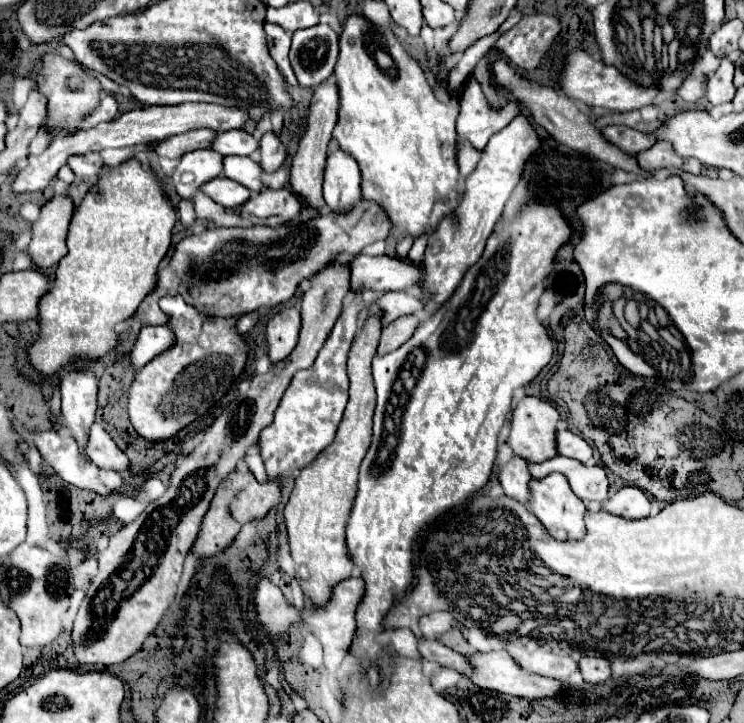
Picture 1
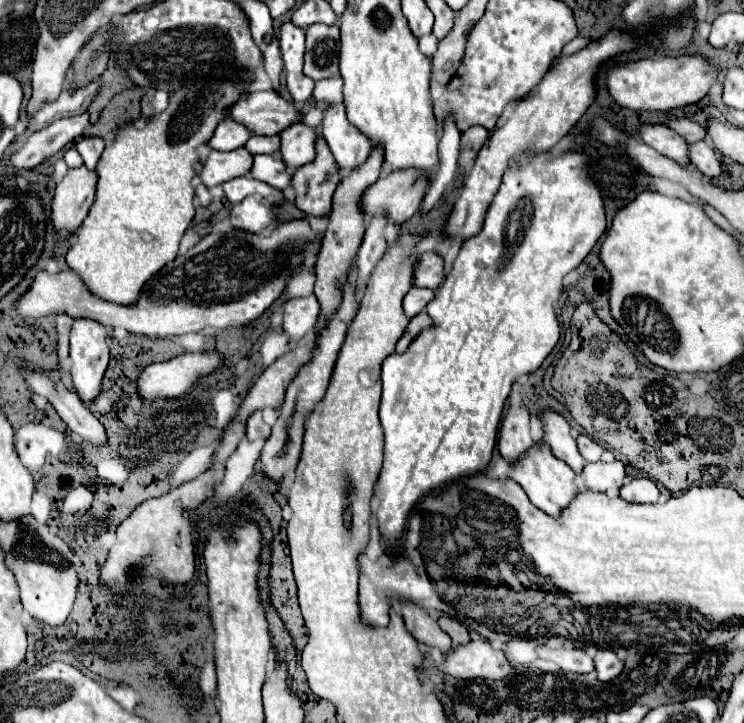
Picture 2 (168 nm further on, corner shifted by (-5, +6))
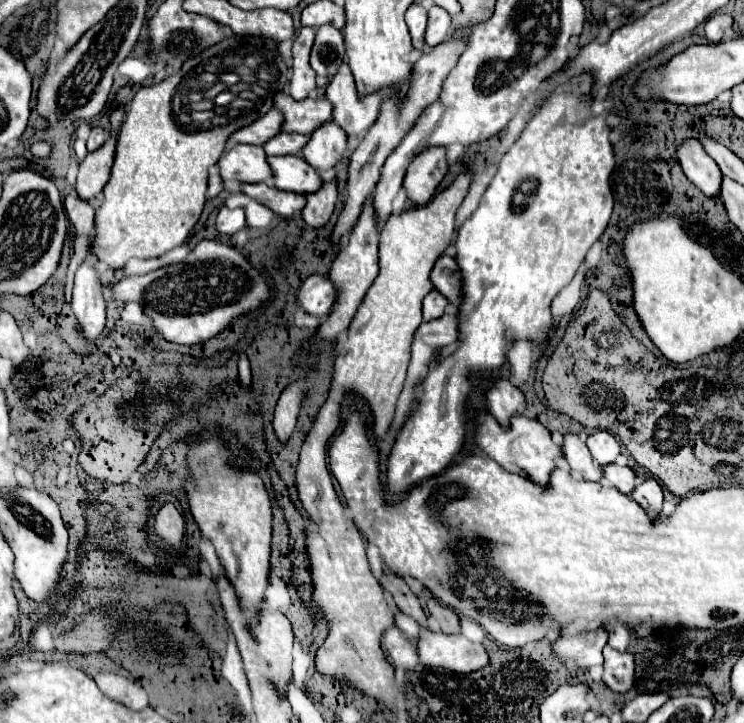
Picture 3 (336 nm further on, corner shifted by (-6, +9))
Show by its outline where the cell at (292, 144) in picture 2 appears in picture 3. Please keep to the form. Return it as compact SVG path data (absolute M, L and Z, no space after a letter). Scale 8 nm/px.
M333 121L327 125L321 125L321 129L315 129L315 133L309 135L307 145L301 149L301 157L315 169L333 169L347 147L347 135L341 127L337 127Z

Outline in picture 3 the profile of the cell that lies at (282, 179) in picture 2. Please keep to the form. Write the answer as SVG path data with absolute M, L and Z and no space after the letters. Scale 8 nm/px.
M299 155L267 157L267 163L271 165L273 185L277 189L293 191L293 193L311 193L321 187L319 175Z

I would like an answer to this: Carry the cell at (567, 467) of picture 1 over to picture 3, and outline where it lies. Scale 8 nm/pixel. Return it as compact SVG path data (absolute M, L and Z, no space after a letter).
M617 463L603 465L601 483L609 485L609 487L615 487L621 493L629 495L633 491L633 487L635 487L635 473L633 473L633 469L625 467L625 465L617 465Z

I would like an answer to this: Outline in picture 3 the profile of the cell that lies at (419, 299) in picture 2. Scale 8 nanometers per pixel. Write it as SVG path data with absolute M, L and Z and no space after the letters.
M431 289L423 299L423 321L441 317L445 313L447 305L449 305L449 301L437 289Z

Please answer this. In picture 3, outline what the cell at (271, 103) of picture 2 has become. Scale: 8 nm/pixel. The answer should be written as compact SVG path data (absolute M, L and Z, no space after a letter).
M279 91L273 97L273 109L283 113L281 131L309 135L321 123L331 121L331 103L325 99L303 99L295 101L287 93Z

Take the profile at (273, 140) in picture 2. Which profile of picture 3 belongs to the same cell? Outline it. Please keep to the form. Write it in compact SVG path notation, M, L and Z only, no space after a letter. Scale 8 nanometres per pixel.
M279 133L271 137L263 149L267 155L295 155L303 149L307 143L307 135L297 135L297 133Z

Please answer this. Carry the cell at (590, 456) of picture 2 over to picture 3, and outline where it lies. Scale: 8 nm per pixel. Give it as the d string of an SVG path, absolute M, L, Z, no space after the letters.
M597 431L593 435L589 435L587 439L587 447L591 451L591 457L599 463L599 465L607 465L613 463L617 459L617 455L621 453L619 443L615 441L615 437L607 431Z

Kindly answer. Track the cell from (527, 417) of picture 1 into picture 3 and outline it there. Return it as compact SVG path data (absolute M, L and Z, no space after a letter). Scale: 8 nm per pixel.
M567 433L565 441L563 441L563 455L565 455L565 459L573 471L583 475L587 481L599 481L601 467L591 459L587 445L581 443L577 439L577 435Z

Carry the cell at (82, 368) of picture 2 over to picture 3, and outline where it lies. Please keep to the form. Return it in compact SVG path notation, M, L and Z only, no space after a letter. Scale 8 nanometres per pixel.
M87 257L87 261L83 261L75 273L71 309L83 329L85 341L95 343L95 339L105 329L105 323L107 323L105 309L107 307L105 307L105 301L101 295L101 281L97 275L93 257Z

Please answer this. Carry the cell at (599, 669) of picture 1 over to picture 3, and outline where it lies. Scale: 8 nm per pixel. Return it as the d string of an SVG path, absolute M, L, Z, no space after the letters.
M609 645L603 649L605 655L605 673L603 673L603 683L617 691L629 691L633 685L633 655L631 653L621 653L611 649Z

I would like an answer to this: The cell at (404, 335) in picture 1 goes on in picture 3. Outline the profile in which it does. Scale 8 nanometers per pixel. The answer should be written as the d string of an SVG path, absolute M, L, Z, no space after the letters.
M443 313L443 317L437 317L435 321L421 323L415 331L415 339L421 339L423 343L431 345L433 349L441 349L445 345L451 345L457 341L457 317L455 313Z

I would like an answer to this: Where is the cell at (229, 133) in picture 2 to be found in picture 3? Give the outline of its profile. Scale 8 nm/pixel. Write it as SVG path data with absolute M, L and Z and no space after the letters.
M271 109L267 115L259 117L259 121L253 121L251 125L237 129L229 141L231 143L251 143L251 145L263 145L267 139L275 137L281 131L283 115L277 109Z

